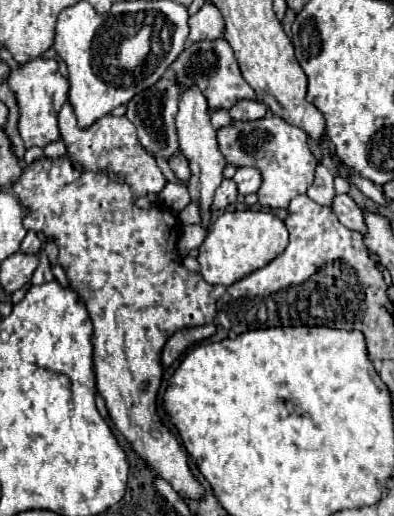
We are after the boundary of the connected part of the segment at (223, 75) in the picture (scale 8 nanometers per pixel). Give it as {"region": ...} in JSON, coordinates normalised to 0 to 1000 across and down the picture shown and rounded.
{"region":[[[571,76],[480,83],[470,91],[470,99],[449,110],[449,118],[434,126],[434,138],[444,141],[444,153],[454,157],[459,169],[485,169],[485,165],[510,169],[530,196],[536,215],[546,215],[556,207],[581,211],[607,192],[647,192],[647,176],[617,153],[602,114],[591,107],[591,95]]]}

